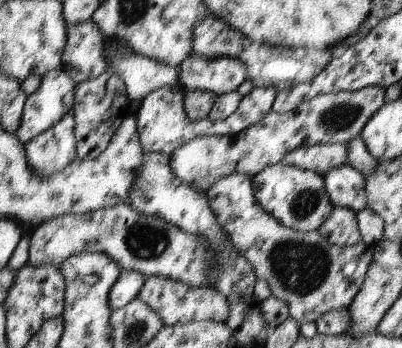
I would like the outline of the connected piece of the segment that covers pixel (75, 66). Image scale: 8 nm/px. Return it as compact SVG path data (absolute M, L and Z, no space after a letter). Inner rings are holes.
M91 18L67 24L68 40L60 68L78 85L99 76L107 67L104 56L105 36Z

